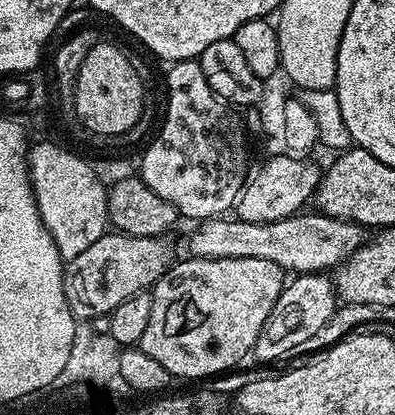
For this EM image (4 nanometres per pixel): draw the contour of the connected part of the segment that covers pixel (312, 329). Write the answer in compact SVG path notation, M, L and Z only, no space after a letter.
M306 272L294 275L286 283L275 306L271 306L271 314L267 314L267 322L263 322L263 330L259 330L259 338L255 338L252 359L257 359L261 364L273 364L317 336L339 307L334 281L327 277L325 274Z

